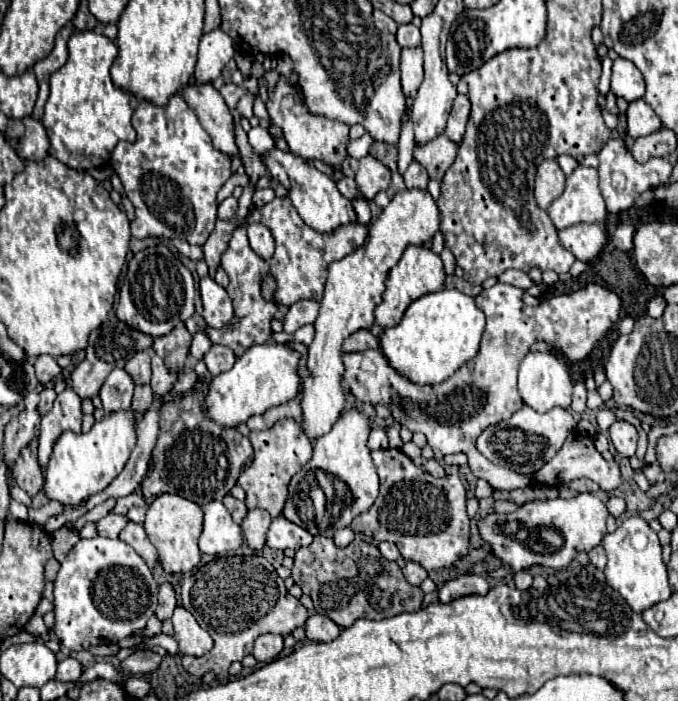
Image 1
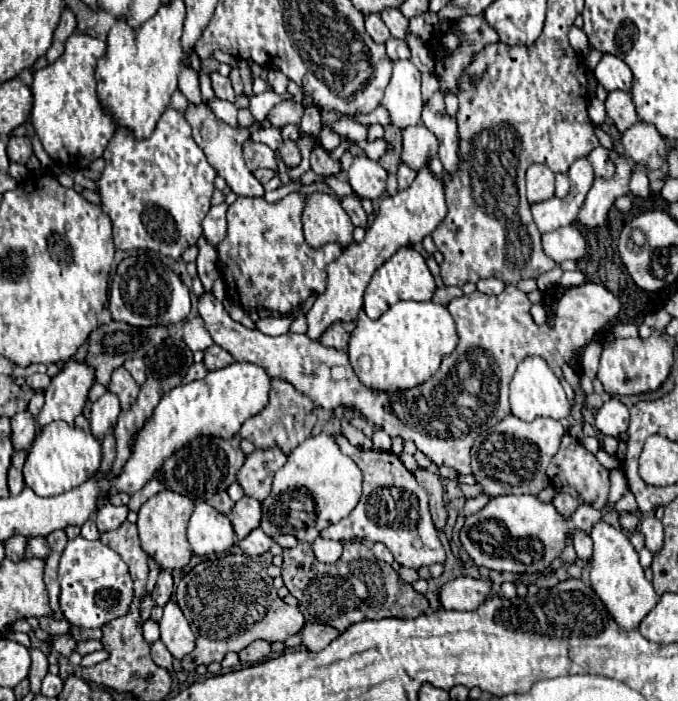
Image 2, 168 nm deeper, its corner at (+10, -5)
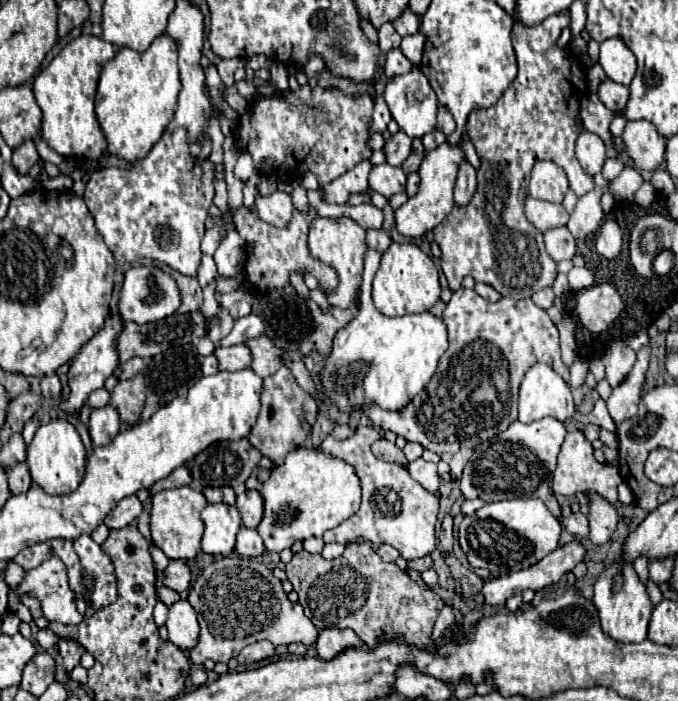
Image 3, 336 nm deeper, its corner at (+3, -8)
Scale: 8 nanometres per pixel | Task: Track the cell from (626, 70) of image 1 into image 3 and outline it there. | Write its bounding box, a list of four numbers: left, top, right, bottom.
[599,38,637,86]

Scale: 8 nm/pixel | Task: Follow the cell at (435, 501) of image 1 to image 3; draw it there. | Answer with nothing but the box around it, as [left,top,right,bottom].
[321,428,439,560]

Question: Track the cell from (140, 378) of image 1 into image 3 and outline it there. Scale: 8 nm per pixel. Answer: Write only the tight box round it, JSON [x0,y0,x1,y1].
[109,374,145,426]

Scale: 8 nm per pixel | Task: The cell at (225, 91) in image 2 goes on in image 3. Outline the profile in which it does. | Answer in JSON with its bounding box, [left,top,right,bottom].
[217,58,245,90]

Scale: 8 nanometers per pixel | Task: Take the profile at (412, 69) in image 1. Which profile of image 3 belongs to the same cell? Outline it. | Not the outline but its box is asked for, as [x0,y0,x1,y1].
[383,66,437,138]

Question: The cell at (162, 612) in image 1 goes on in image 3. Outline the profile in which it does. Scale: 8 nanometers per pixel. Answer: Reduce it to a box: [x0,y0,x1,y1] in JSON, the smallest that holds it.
[163,560,191,592]

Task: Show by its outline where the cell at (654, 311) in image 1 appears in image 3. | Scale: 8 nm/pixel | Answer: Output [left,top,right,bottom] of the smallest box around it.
[607,346,651,422]

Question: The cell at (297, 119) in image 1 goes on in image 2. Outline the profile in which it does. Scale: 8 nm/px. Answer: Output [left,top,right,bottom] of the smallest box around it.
[330,119,368,143]

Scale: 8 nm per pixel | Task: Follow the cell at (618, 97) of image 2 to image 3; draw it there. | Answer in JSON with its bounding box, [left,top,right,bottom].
[599,80,629,112]

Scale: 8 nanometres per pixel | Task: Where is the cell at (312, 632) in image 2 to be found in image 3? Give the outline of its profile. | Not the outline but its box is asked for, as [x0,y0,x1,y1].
[315,628,363,660]

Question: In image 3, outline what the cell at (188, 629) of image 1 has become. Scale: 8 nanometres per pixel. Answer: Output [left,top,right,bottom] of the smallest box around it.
[167,600,199,652]

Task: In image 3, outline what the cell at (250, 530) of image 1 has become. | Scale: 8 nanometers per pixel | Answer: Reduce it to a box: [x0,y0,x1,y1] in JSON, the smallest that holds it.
[237,490,263,528]

